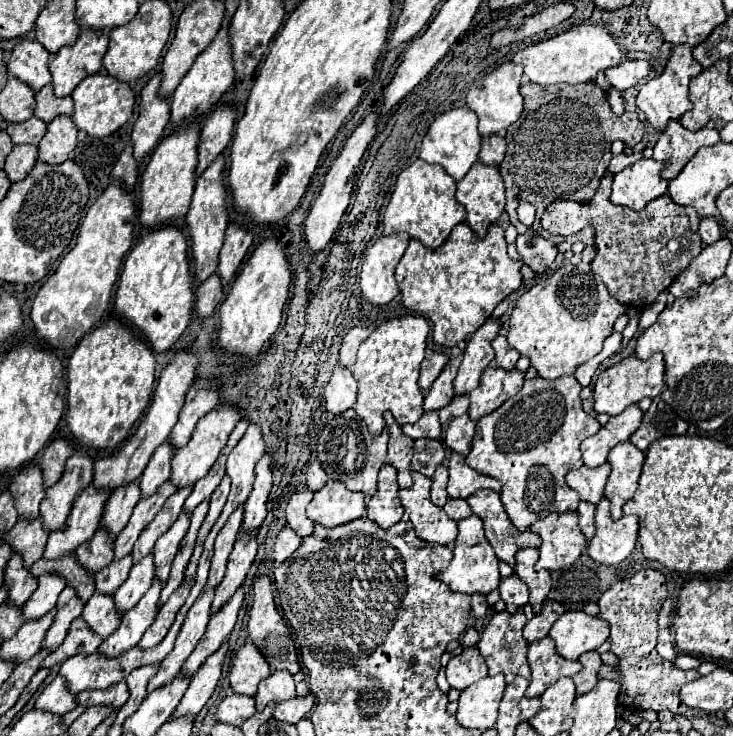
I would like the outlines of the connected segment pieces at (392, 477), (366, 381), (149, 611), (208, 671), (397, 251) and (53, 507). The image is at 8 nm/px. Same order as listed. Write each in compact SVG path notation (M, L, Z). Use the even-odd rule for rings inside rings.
M384 464L378 474L378 490L366 504L368 518L374 520L382 528L390 528L392 524L402 520L402 504L398 500L398 484L396 470L390 464Z
M402 316L394 320L386 320L380 324L362 344L358 350L358 360L352 366L352 374L358 380L358 400L354 404L356 414L368 424L368 430L376 436L384 428L384 412L390 410L396 422L412 424L422 414L424 394L418 388L418 372L420 362L424 360L426 352L426 336L428 336L428 322L424 316Z
M158 580L152 582L150 590L140 598L140 602L124 614L124 620L122 624L118 626L118 630L106 638L98 652L112 658L112 656L120 656L120 652L126 652L128 648L134 648L142 634L148 630L148 626L154 622L156 618L156 604L158 604L158 596L160 596L160 590L162 590L162 584Z
M228 644L220 646L220 650L216 650L216 652L198 668L198 672L192 676L186 694L182 696L182 700L180 700L180 704L176 706L176 710L174 710L172 716L186 716L186 714L196 716L196 714L202 710L202 706L208 702L208 698L212 696L212 692L214 692L214 688L216 688L216 684L218 684L226 650L228 650Z
M398 232L392 236L380 236L364 256L362 272L360 272L360 288L362 294L372 304L388 304L396 294L398 286L394 280L394 268L402 258L410 236L406 232Z
M76 452L68 458L62 478L46 490L44 500L40 502L40 518L44 530L56 532L66 524L66 518L72 510L78 494L92 482L92 458Z

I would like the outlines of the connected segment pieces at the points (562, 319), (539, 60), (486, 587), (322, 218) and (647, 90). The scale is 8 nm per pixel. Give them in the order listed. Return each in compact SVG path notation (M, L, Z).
M588 264L574 268L578 274L566 276L562 272L552 274L546 282L532 286L520 296L510 316L508 342L512 348L530 360L530 366L538 370L542 378L560 378L574 374L574 368L602 350L604 338L612 332L612 326L626 306L614 300L606 286L596 280Z
M580 24L550 40L532 44L532 46L516 52L512 60L524 66L526 80L542 84L542 86L550 86L550 84L558 84L558 82L566 82L566 84L594 82L596 74L600 70L620 64L620 58L622 58L622 52L620 52L618 44L612 40L612 36L602 26Z
M468 516L458 522L458 536L454 544L454 558L446 572L442 574L442 580L448 584L450 590L454 592L464 592L464 594L488 594L490 590L498 588L500 582L500 572L498 572L498 558L492 552L492 546L488 544L482 528L482 520L478 516Z
M368 114L362 124L352 132L352 136L346 140L342 152L338 154L334 166L328 170L326 174L326 180L324 180L324 186L318 194L318 198L314 200L306 220L304 220L304 234L306 234L306 246L310 252L322 252L326 248L326 244L332 240L332 234L334 230L340 226L340 220L342 220L342 214L344 210L348 208L350 204L350 194L352 194L352 186L354 186L354 176L356 176L356 170L360 166L360 160L368 148L368 144L374 140L376 136L376 114Z
M672 44L670 48L670 58L668 58L668 64L664 68L664 72L652 80L648 80L638 96L636 96L636 106L646 114L648 122L656 128L656 130L664 130L666 128L666 122L670 118L678 120L684 112L688 112L692 108L692 102L690 102L690 92L688 92L688 82L692 76L700 74L702 68L700 64L696 64L696 60L692 60L692 48L688 48L686 44Z

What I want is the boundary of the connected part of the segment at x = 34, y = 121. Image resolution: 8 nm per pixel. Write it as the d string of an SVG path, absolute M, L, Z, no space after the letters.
M32 116L26 122L12 122L12 124L8 124L6 132L10 134L14 144L34 144L36 146L44 138L46 128L48 128L46 122L42 122L36 116Z

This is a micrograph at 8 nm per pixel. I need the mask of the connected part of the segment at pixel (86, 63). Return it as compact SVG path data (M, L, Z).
M84 28L76 42L56 52L50 62L54 94L68 96L88 74L100 72L106 50L108 34L104 30Z

